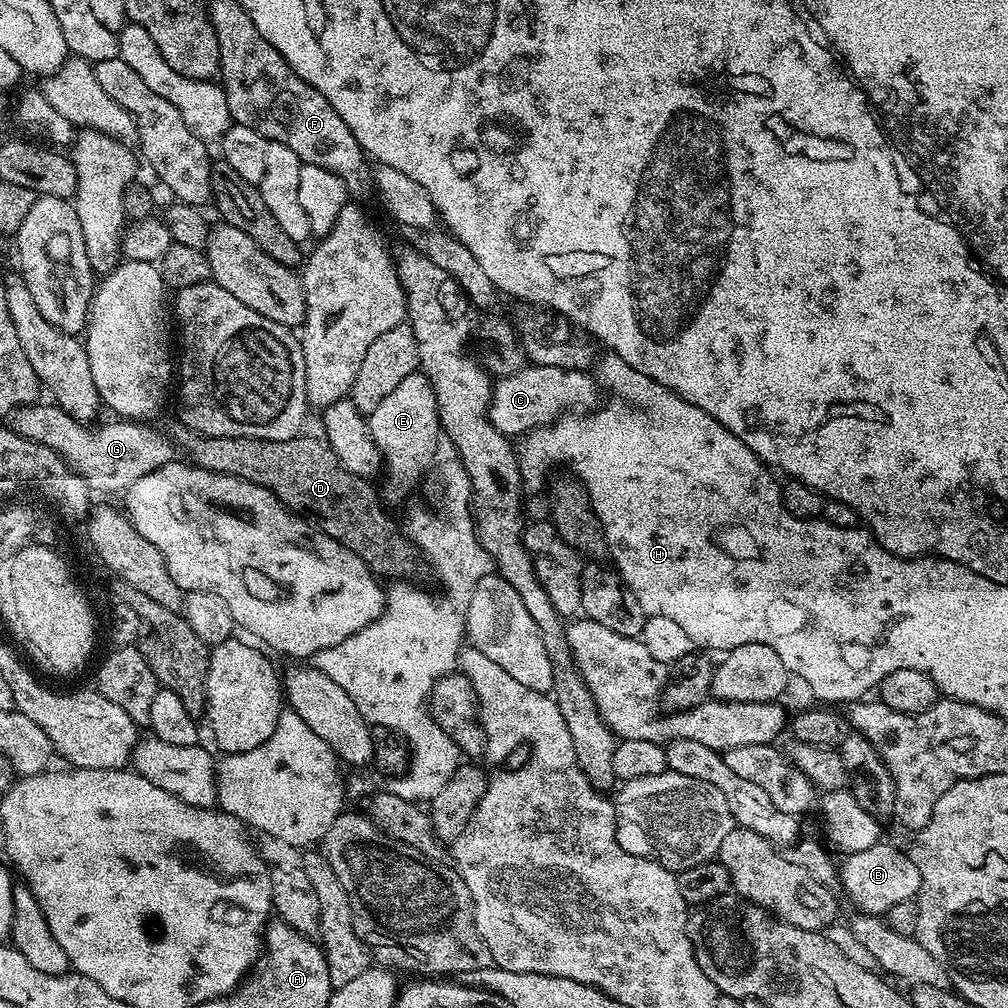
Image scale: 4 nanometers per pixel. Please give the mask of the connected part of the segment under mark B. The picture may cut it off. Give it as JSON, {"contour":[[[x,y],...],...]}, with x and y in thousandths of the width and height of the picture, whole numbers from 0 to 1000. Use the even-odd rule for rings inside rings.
{"contour":[[[874,835],[863,839],[863,843],[855,843],[851,847],[837,849],[837,858],[833,861],[833,877],[837,885],[850,897],[852,904],[858,909],[876,910],[877,905],[897,897],[908,890],[913,883],[911,859],[907,859],[904,848],[885,837]]]}

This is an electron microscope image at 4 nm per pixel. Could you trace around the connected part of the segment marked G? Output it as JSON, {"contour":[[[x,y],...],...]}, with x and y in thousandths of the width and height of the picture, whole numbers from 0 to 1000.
{"contour":[[[37,399],[34,401],[28,402],[27,405],[18,405],[14,410],[14,418],[16,417],[16,421],[14,420],[14,427],[19,433],[25,433],[26,435],[30,435],[34,438],[38,438],[42,442],[50,442],[50,446],[54,446],[57,450],[64,456],[64,458],[69,461],[74,468],[76,468],[79,473],[86,478],[88,484],[91,485],[92,489],[99,490],[99,488],[119,488],[122,489],[126,486],[130,480],[133,478],[137,478],[137,474],[141,474],[145,470],[149,470],[153,466],[157,466],[161,462],[165,462],[166,460],[172,459],[173,452],[171,452],[171,444],[173,445],[173,440],[170,436],[166,432],[163,433],[159,429],[154,429],[151,425],[146,425],[148,422],[143,419],[132,419],[129,417],[125,417],[122,415],[116,416],[114,419],[116,421],[103,421],[100,425],[91,425],[95,423],[88,423],[82,417],[75,417],[69,411],[65,411],[65,407],[62,407],[58,404],[54,399],[47,399],[48,401],[44,401],[45,399]]]}

